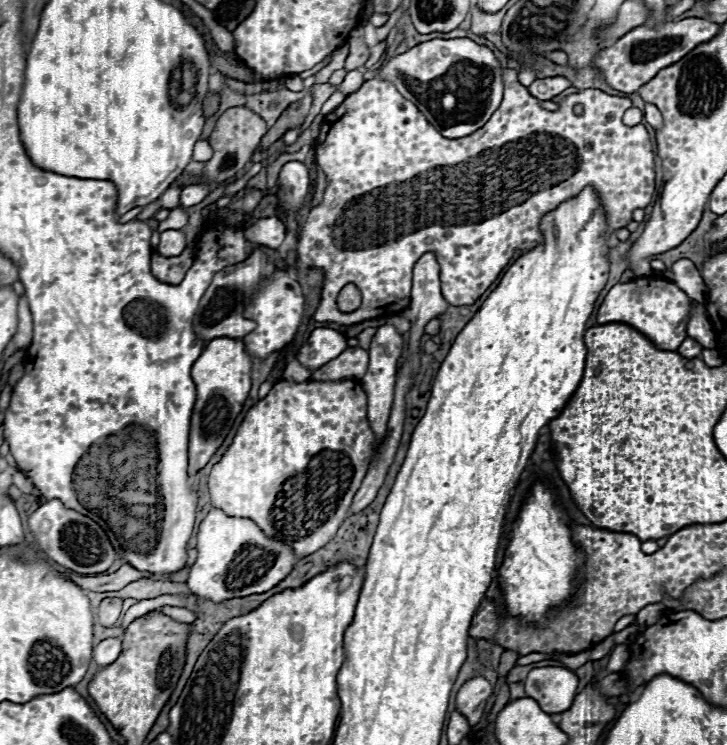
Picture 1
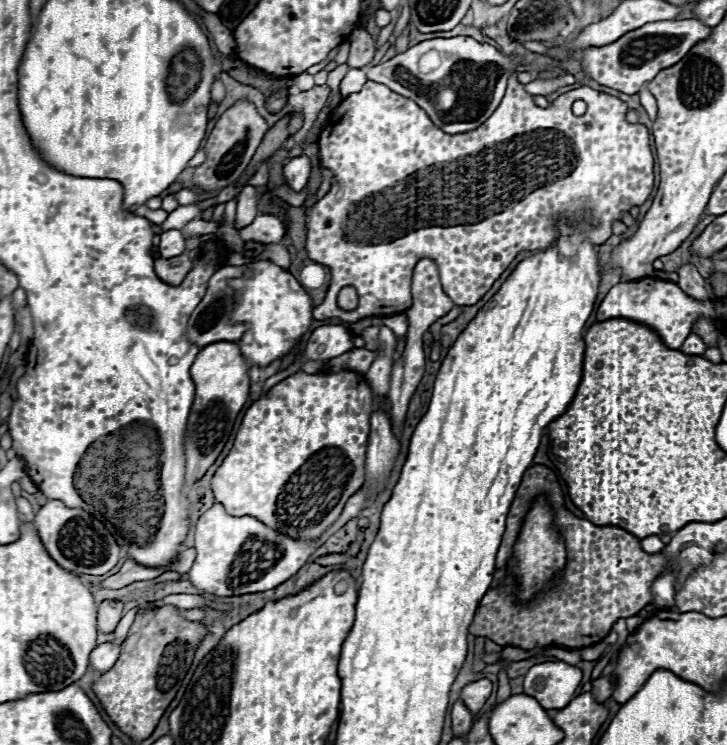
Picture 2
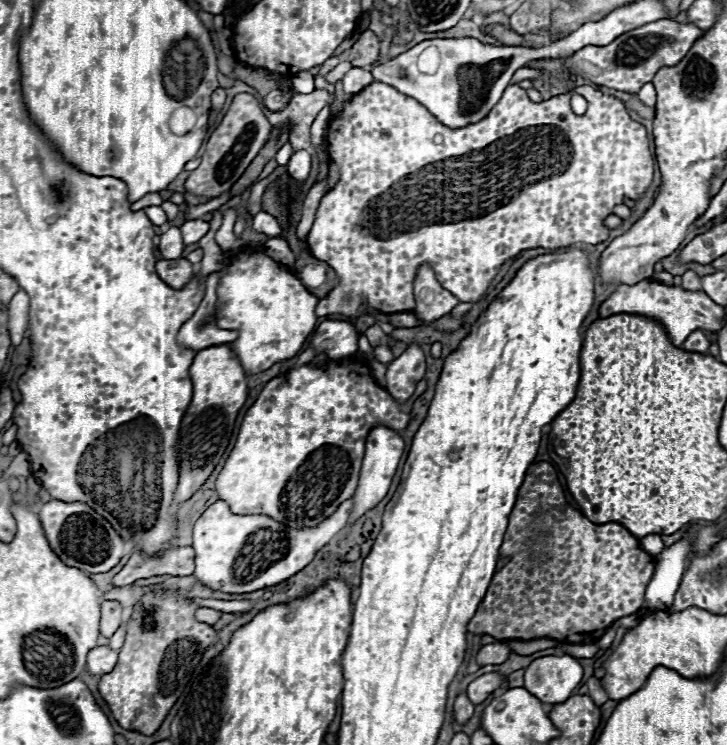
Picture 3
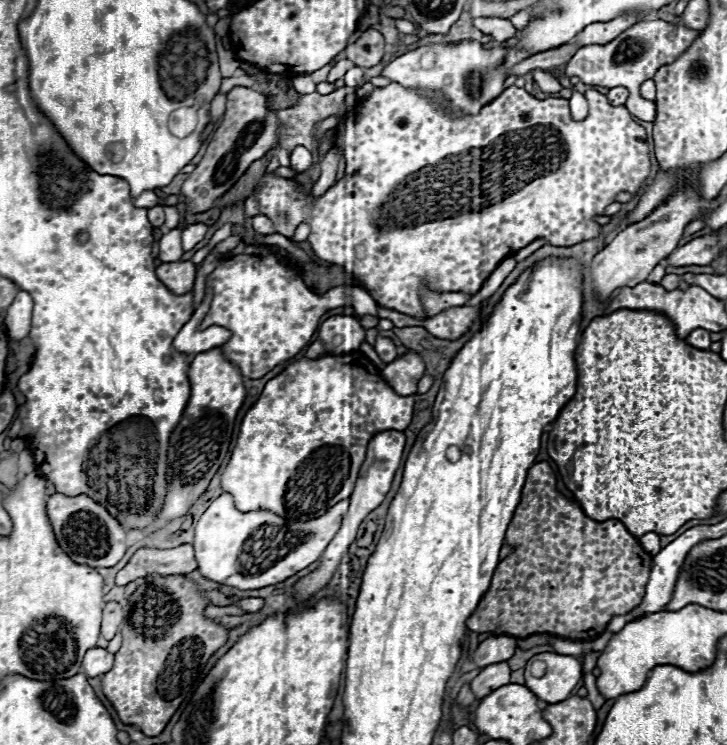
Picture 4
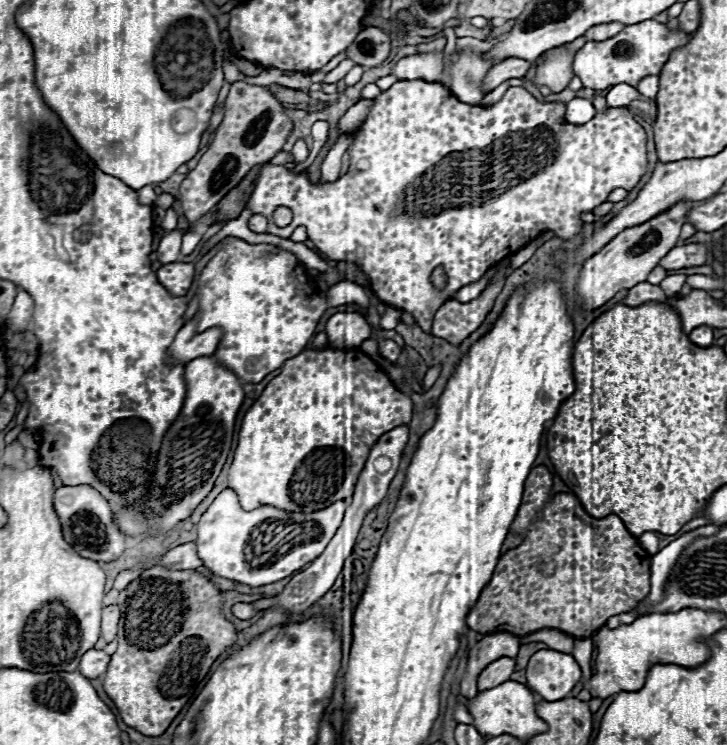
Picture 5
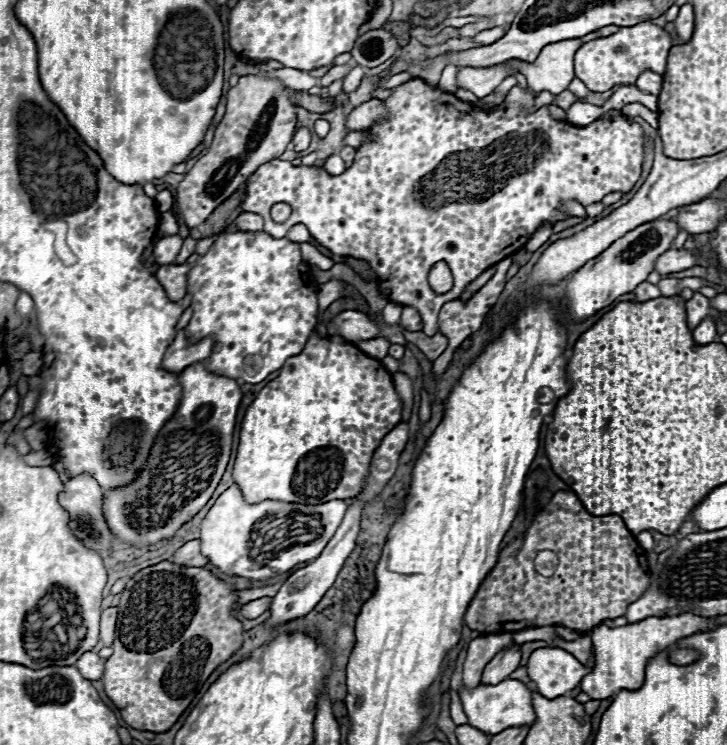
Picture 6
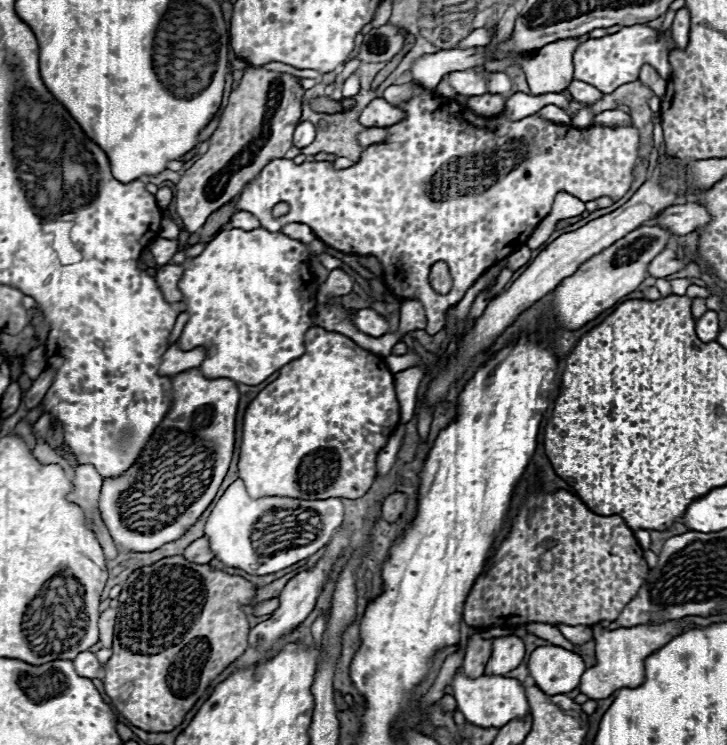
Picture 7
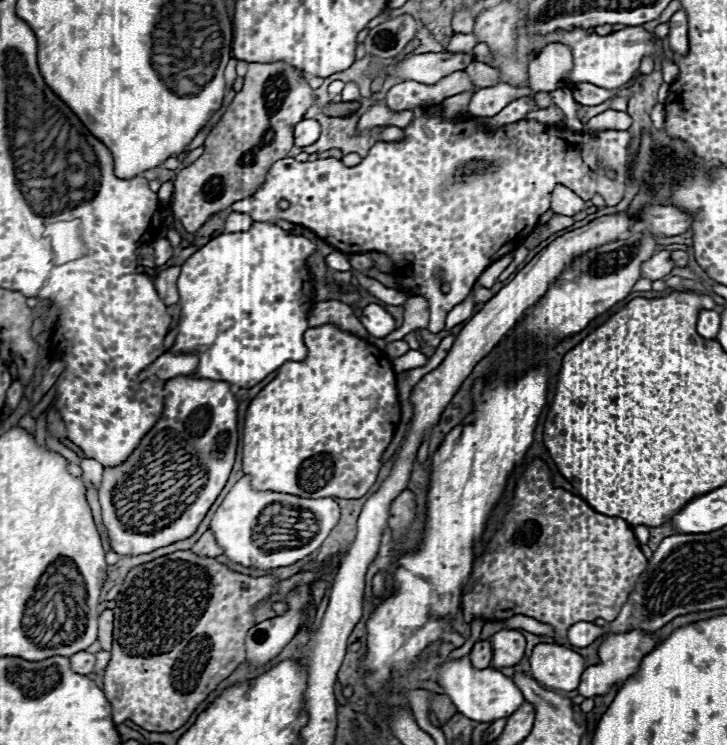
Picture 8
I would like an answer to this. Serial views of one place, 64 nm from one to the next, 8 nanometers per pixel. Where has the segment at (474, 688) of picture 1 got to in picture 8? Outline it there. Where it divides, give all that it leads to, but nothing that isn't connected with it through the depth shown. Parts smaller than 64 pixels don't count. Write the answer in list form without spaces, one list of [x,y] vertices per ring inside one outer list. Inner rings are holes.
[[[502,630],[502,632],[494,634],[490,640],[492,640],[492,648],[494,648],[492,668],[496,668],[496,670],[510,668],[522,660],[526,640],[520,630]]]

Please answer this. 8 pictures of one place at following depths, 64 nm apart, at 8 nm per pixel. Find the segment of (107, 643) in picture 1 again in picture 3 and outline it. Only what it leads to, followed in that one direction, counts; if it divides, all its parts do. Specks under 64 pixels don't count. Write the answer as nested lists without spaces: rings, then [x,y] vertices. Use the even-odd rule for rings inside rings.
[[[96,646],[96,648],[92,648],[92,650],[88,652],[86,670],[88,670],[90,674],[102,676],[102,674],[112,672],[116,660],[118,660],[118,652],[116,652],[116,650],[110,650],[108,646]]]

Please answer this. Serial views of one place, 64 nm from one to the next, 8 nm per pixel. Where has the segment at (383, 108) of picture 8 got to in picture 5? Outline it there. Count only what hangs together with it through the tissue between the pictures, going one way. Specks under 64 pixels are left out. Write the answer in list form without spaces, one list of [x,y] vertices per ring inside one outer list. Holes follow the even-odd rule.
[[[358,100],[352,108],[348,108],[348,112],[340,118],[338,128],[340,132],[348,132],[348,130],[356,130],[368,116],[368,110],[372,106],[372,100]]]

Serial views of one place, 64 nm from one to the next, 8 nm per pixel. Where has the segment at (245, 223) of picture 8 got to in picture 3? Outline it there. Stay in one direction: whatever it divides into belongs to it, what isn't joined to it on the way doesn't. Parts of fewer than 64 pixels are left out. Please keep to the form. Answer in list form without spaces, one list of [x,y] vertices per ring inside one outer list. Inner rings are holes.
[[[258,212],[254,214],[254,220],[252,220],[252,230],[258,232],[258,234],[264,234],[268,238],[276,238],[282,234],[282,228],[278,224],[278,220],[268,214],[268,212]]]

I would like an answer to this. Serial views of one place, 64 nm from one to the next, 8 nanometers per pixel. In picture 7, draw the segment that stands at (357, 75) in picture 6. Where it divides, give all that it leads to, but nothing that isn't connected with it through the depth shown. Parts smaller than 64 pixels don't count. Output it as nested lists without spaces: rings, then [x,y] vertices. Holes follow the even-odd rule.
[[[352,74],[346,82],[344,82],[344,98],[352,98],[356,96],[360,90],[360,78],[356,74]]]

